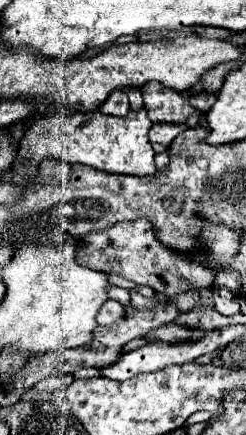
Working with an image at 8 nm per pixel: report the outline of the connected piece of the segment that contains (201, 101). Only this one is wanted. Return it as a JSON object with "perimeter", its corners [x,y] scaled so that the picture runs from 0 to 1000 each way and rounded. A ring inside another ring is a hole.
{"perimeter":[[[817,211],[817,216],[793,216],[793,221],[768,221],[768,239],[809,257],[841,257],[874,239],[874,230],[882,230],[882,221],[850,216],[850,211]]]}

